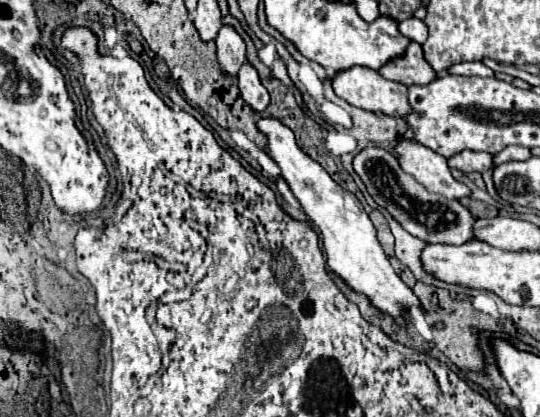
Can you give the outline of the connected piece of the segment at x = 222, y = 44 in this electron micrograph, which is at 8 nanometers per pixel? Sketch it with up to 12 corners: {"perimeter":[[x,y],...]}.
{"perimeter":[[222,27],[216,53],[230,77],[246,61],[246,45],[232,27]]}

